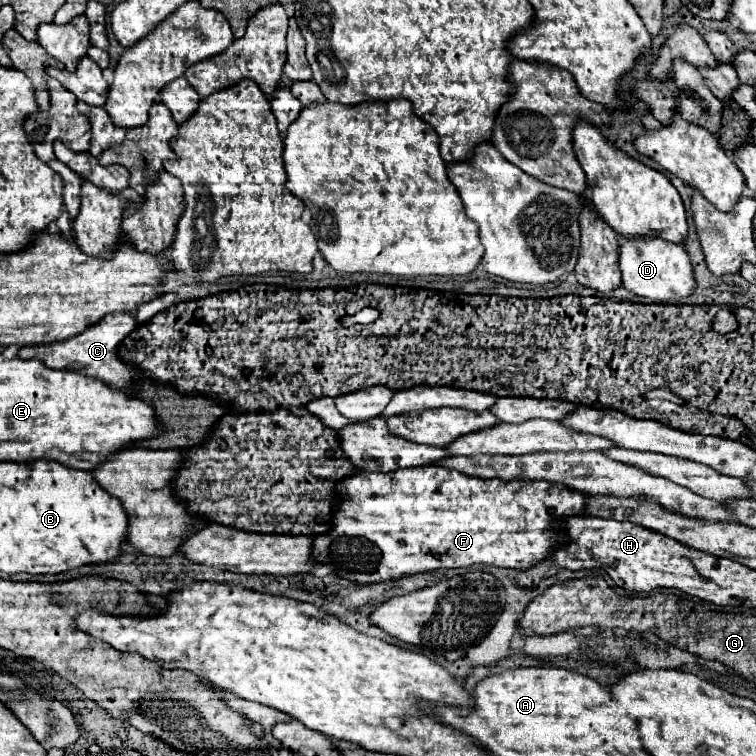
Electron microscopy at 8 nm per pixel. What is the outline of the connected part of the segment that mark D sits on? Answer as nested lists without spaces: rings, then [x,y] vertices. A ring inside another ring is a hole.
[[[622,239],[620,271],[622,271],[622,285],[628,291],[640,297],[656,299],[656,303],[688,297],[696,289],[694,271],[684,247],[662,239]]]

